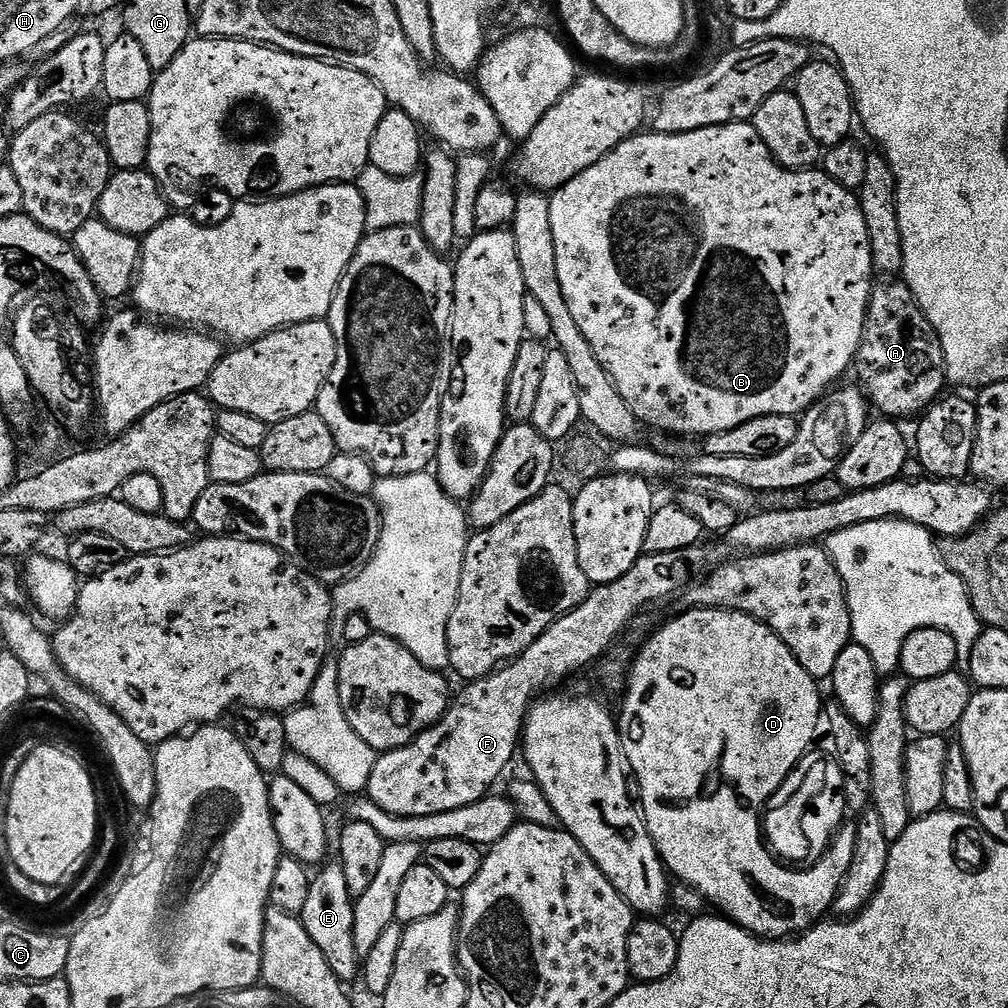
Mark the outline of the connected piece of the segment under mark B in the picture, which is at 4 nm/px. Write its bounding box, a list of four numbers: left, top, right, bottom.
[550,123,874,438]

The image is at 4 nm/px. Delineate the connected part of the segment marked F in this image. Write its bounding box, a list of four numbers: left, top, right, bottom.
[366,547,715,816]

